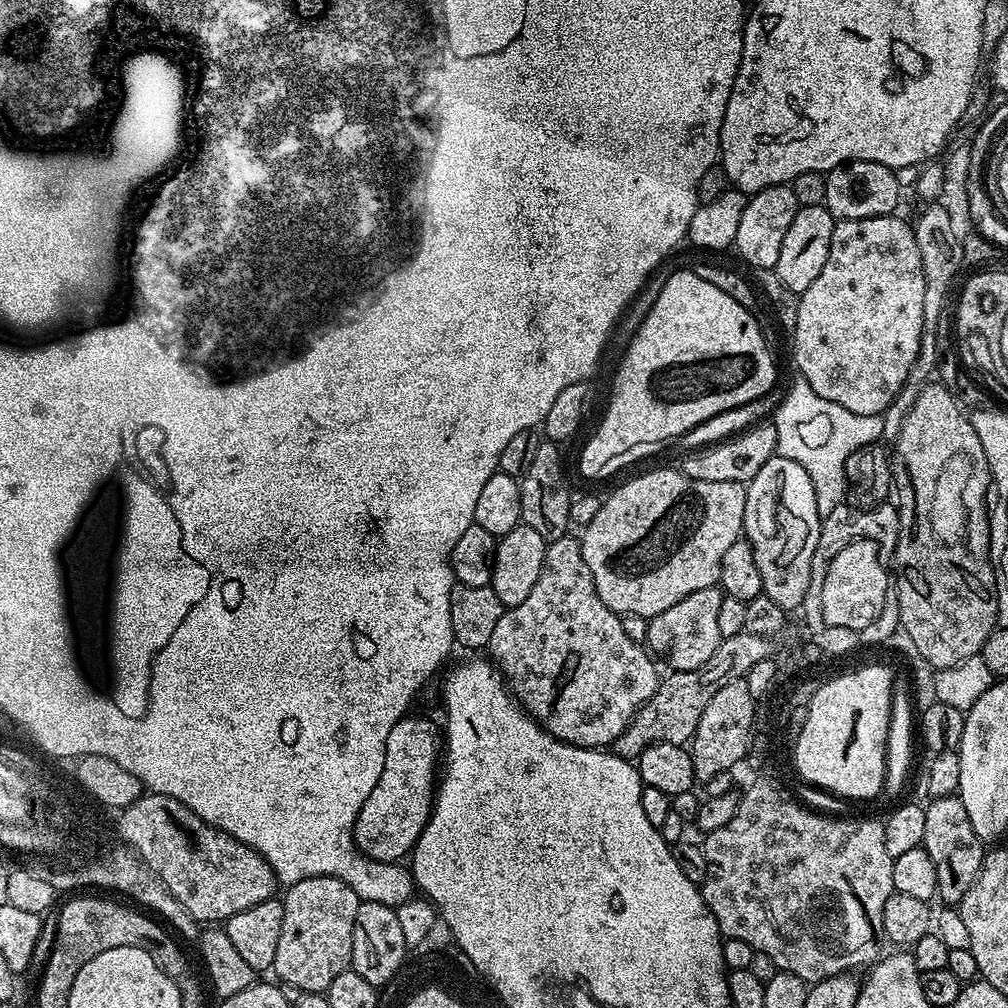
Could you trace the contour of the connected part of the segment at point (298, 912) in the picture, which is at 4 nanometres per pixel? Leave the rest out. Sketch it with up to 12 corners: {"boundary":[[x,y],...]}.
{"boundary":[[333,876],[287,885],[271,971],[327,993],[352,963],[361,898]]}

